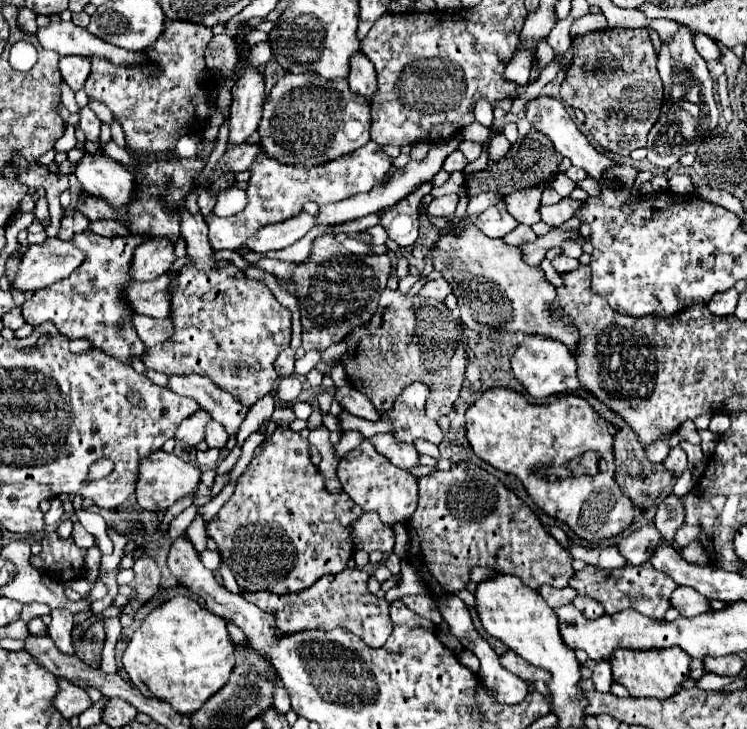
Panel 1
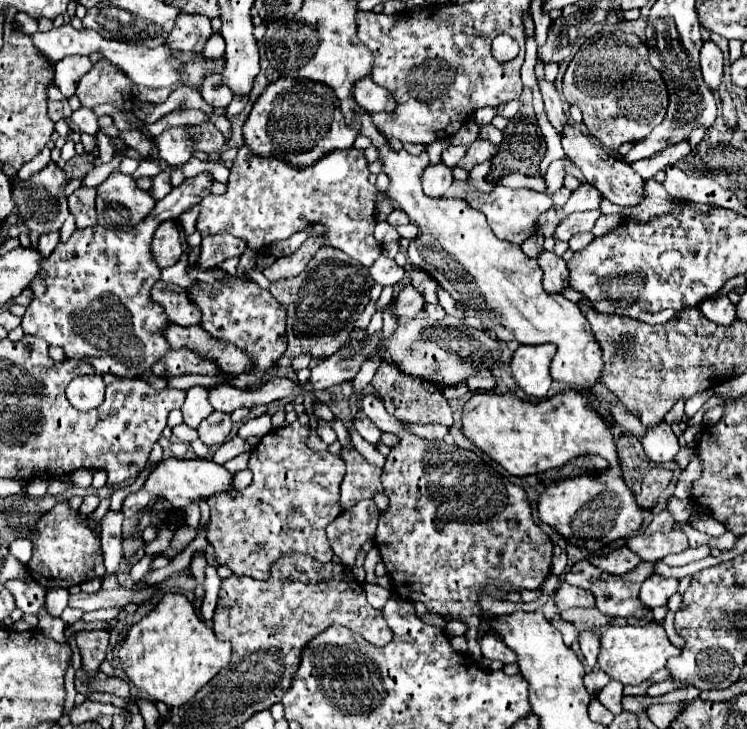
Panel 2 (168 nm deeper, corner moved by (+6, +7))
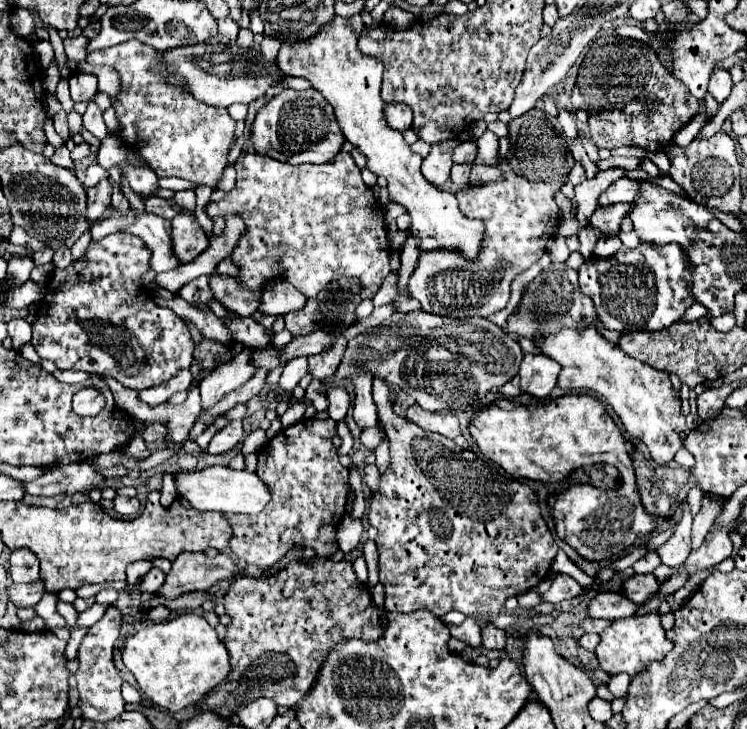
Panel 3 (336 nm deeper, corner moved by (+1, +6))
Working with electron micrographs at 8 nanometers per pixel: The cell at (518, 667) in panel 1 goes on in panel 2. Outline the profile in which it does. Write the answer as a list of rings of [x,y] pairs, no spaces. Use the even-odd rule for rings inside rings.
[[[486,630],[480,636],[480,648],[482,648],[482,656],[490,658],[490,660],[502,660],[504,664],[514,662],[516,656],[510,648],[506,648],[506,644],[502,644],[502,638],[494,632],[494,630]]]

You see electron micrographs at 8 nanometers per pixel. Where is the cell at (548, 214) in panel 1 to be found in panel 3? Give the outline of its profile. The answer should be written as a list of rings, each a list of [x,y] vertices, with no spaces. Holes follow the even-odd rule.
[[[621,177],[607,191],[601,193],[597,205],[607,207],[607,205],[615,205],[615,203],[631,203],[635,193],[637,193],[637,181],[629,179],[629,177]]]

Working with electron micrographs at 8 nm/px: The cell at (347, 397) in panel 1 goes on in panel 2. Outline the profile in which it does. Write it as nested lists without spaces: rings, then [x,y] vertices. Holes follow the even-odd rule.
[[[366,394],[360,402],[360,408],[364,410],[364,414],[382,430],[382,432],[392,432],[394,436],[398,436],[398,444],[392,446],[390,454],[386,456],[386,464],[382,468],[382,488],[384,488],[384,494],[390,498],[390,504],[384,512],[380,512],[380,524],[378,524],[378,530],[376,530],[376,536],[374,536],[374,544],[378,546],[380,550],[380,556],[382,556],[382,562],[388,570],[388,576],[390,576],[390,584],[394,588],[394,594],[400,598],[400,600],[410,600],[410,602],[422,602],[428,612],[432,614],[448,614],[452,620],[460,620],[464,624],[468,624],[468,632],[466,632],[466,638],[468,638],[468,656],[474,658],[474,660],[480,660],[482,654],[480,654],[480,644],[478,644],[478,624],[480,620],[484,618],[484,612],[480,610],[480,598],[484,594],[484,582],[488,584],[494,584],[496,588],[504,590],[504,592],[518,592],[518,590],[536,590],[542,586],[542,582],[550,576],[550,568],[552,568],[552,540],[540,530],[540,526],[534,524],[532,520],[532,510],[530,510],[530,504],[528,504],[528,496],[524,492],[524,488],[512,484],[504,474],[504,470],[492,462],[490,458],[480,458],[478,454],[470,452],[470,450],[464,450],[456,444],[446,444],[444,440],[426,440],[426,438],[418,438],[414,436],[412,432],[408,432],[402,422],[394,416],[390,416],[382,404],[382,400],[378,400],[378,396],[374,394]]]

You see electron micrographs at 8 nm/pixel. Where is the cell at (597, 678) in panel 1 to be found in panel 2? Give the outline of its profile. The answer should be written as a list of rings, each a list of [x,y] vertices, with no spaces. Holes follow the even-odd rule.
[[[582,632],[578,636],[578,642],[580,642],[580,652],[582,652],[586,664],[590,668],[594,668],[596,656],[598,656],[598,650],[600,650],[600,636],[598,636],[598,632]]]

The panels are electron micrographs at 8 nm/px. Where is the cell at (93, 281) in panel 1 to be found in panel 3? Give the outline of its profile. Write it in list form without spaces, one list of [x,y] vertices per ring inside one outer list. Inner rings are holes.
[[[113,233],[113,235],[107,235],[103,237],[101,241],[91,241],[87,251],[83,253],[81,259],[73,261],[71,265],[67,265],[65,269],[53,269],[45,289],[47,289],[47,295],[43,297],[41,301],[41,309],[33,321],[33,347],[37,351],[37,355],[41,359],[49,359],[53,363],[57,363],[59,369],[73,369],[73,371],[87,371],[87,373],[97,373],[97,375],[103,375],[103,377],[113,377],[117,379],[121,385],[129,387],[129,389],[147,389],[147,387],[153,387],[153,385],[159,385],[163,381],[167,381],[169,377],[173,377],[179,369],[183,367],[189,367],[193,363],[193,339],[191,339],[191,333],[187,329],[187,325],[167,307],[159,307],[151,295],[143,293],[143,285],[141,285],[141,277],[143,273],[147,273],[151,269],[151,253],[147,253],[147,245],[135,237],[135,235],[127,235],[127,233]]]

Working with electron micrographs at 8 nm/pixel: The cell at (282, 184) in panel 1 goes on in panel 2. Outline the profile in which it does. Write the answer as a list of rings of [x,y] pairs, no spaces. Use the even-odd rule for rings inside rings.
[[[248,146],[238,148],[238,156],[230,168],[228,178],[228,190],[222,196],[206,196],[200,204],[200,216],[198,216],[198,230],[202,236],[218,234],[218,232],[230,232],[236,238],[246,240],[246,248],[260,252],[268,244],[276,240],[286,240],[292,234],[304,230],[312,224],[322,224],[326,230],[324,246],[338,248],[346,252],[350,258],[360,262],[362,266],[370,268],[378,256],[382,254],[382,246],[374,238],[374,226],[376,226],[376,194],[374,186],[368,182],[368,164],[362,156],[348,158],[348,150],[334,150],[320,158],[316,164],[308,168],[290,166],[278,158],[264,158],[250,152]]]

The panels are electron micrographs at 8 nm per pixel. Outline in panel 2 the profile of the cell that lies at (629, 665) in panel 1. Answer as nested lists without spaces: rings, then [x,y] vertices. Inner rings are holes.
[[[646,624],[646,626],[608,626],[600,632],[600,654],[598,654],[598,668],[606,672],[612,680],[622,684],[642,684],[654,672],[666,666],[666,660],[678,656],[680,648],[676,648],[664,628],[660,624]]]

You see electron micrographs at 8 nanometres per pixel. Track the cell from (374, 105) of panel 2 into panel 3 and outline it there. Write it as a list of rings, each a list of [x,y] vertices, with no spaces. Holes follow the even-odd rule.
[[[385,103],[383,113],[385,113],[389,127],[393,127],[397,131],[405,131],[405,129],[411,127],[413,113],[411,113],[409,105],[405,105],[405,103]]]

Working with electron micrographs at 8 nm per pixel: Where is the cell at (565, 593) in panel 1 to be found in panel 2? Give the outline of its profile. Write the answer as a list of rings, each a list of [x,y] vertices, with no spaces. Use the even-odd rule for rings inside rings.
[[[566,582],[554,594],[554,602],[560,612],[568,610],[568,608],[592,608],[594,606],[594,598],[590,592],[578,588],[578,586],[570,586]]]

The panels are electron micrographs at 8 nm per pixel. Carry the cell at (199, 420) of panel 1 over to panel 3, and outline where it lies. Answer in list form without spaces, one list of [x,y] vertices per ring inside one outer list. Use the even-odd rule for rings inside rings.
[[[243,349],[239,355],[233,357],[231,363],[215,369],[213,373],[209,373],[201,383],[199,383],[199,393],[201,393],[201,401],[203,401],[203,411],[209,411],[215,403],[221,401],[221,397],[225,393],[229,393],[231,389],[241,387],[245,381],[249,381],[253,377],[253,373],[257,371],[251,363],[249,363],[249,355],[251,349]]]

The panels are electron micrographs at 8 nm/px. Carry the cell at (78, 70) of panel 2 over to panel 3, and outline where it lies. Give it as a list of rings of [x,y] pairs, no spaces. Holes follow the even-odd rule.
[[[73,73],[69,79],[71,99],[77,101],[91,101],[97,93],[97,77],[91,73]]]

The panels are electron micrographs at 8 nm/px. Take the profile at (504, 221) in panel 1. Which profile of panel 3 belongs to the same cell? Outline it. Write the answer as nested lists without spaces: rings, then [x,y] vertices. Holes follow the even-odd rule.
[[[485,131],[481,137],[473,141],[477,145],[475,163],[501,167],[505,181],[467,187],[455,194],[459,201],[459,209],[463,209],[467,217],[483,219],[487,223],[487,249],[483,249],[483,257],[479,257],[479,261],[467,263],[463,261],[463,257],[459,257],[459,253],[451,255],[445,249],[419,255],[407,291],[411,293],[411,297],[421,301],[423,311],[437,315],[487,317],[503,309],[509,303],[511,281],[515,279],[515,275],[529,269],[545,253],[547,239],[553,237],[557,231],[559,219],[559,207],[555,203],[557,189],[551,183],[521,179],[511,171],[509,165],[503,165],[497,159],[499,137],[495,133]]]

